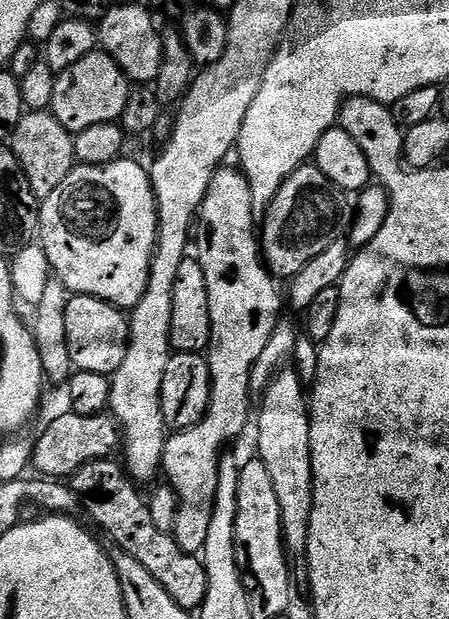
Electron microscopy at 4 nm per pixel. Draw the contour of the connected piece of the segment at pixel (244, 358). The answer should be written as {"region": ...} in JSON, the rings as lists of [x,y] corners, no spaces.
{"region":[[[221,167],[209,183],[209,191],[199,208],[197,217],[197,241],[201,271],[205,271],[205,287],[209,287],[209,319],[211,320],[211,344],[206,354],[211,368],[211,402],[207,415],[188,429],[172,432],[165,443],[163,452],[162,476],[166,484],[175,490],[178,497],[178,513],[173,532],[174,539],[189,554],[198,554],[205,543],[205,534],[209,531],[209,519],[213,515],[213,503],[217,495],[217,471],[223,449],[234,437],[243,433],[247,425],[247,416],[253,413],[253,394],[251,391],[251,369],[259,361],[265,343],[275,330],[275,324],[281,319],[279,308],[285,301],[279,298],[276,278],[267,268],[261,256],[261,237],[257,232],[257,215],[253,211],[253,195],[249,191],[247,176],[238,168]]]}

